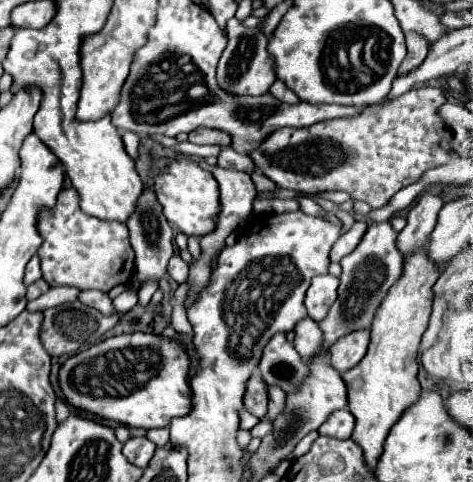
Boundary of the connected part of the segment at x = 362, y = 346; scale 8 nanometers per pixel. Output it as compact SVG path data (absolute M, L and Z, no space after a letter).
M356 331L340 337L330 349L332 353L332 367L340 373L352 369L360 363L360 359L366 355L368 349L368 331Z

